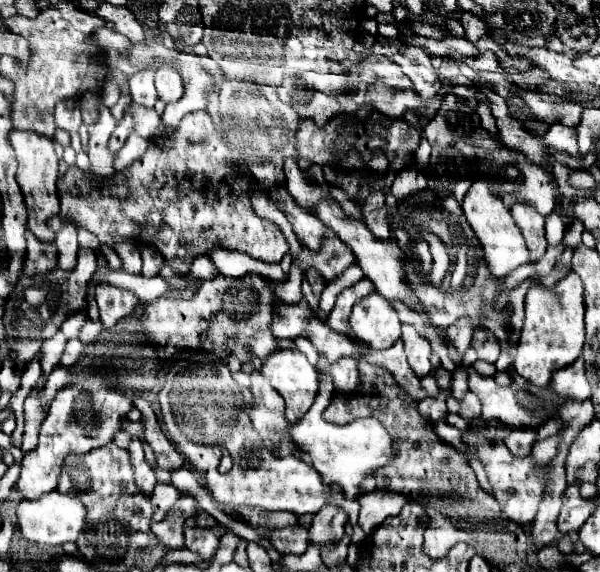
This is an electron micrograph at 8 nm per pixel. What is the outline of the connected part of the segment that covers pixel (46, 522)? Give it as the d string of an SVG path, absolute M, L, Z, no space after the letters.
M46 493L40 499L34 501L20 501L18 505L18 525L22 529L22 537L28 543L36 543L36 545L62 545L66 541L76 541L84 529L86 529L86 507L82 505L82 501L74 495L68 493Z

